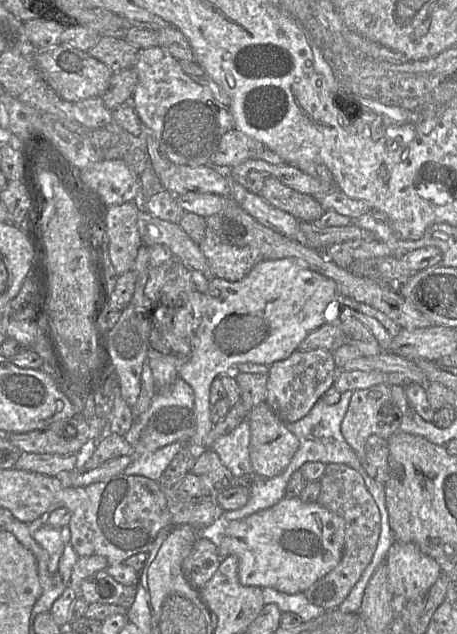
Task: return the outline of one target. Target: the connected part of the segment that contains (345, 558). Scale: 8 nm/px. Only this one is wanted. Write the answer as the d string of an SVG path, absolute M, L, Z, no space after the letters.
M327 464L320 478L317 503L341 517L345 522L345 541L338 565L303 591L312 604L325 610L339 608L371 562L381 532L380 511L368 491L362 475L346 464Z

